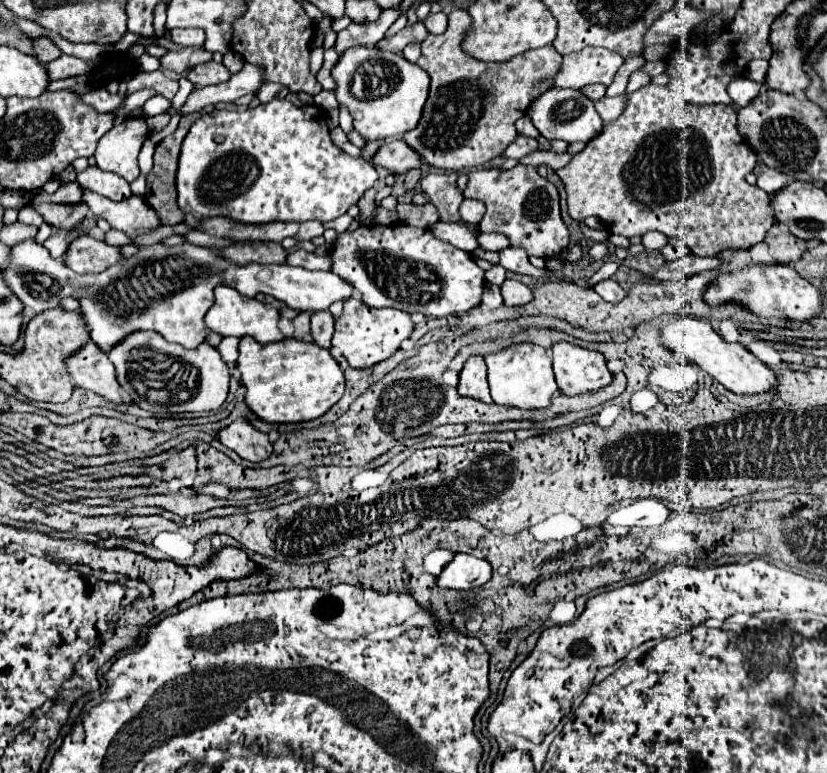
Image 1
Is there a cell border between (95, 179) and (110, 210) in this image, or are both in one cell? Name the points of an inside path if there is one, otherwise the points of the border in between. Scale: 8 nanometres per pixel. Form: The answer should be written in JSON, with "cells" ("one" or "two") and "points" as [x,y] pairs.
{"cells":"two","points":[[81,188],[89,189],[94,193],[102,195],[103,198],[111,199],[112,201],[126,200],[133,195]]}

